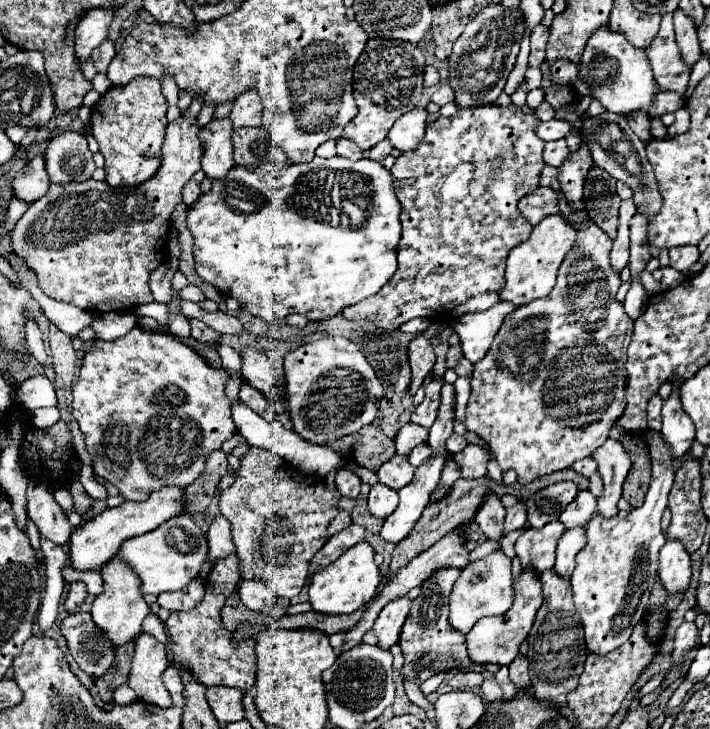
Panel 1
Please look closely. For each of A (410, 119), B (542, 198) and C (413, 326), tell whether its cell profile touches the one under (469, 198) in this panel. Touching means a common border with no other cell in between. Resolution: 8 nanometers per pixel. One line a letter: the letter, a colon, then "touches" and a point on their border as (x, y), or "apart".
A: touches (418, 145)
B: touches (520, 211)
C: touches (415, 318)

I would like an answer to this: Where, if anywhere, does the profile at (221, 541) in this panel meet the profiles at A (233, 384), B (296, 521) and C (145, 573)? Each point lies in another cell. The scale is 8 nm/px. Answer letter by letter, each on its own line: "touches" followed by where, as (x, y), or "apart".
A: apart
B: touches (231, 531)
C: touches (207, 543)

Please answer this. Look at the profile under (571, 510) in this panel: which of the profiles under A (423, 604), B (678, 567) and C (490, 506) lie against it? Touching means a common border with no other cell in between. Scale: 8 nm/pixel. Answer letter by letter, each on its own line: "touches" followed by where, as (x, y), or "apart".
A: apart
B: apart
C: apart

